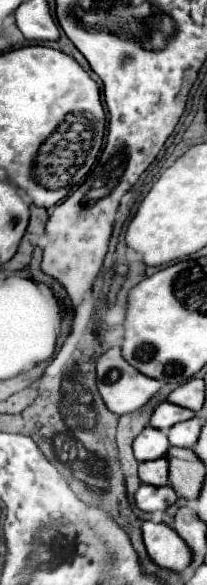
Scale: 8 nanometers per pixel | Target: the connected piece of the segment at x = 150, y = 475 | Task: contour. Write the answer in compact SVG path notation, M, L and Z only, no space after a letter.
M153 459L153 461L145 461L139 465L139 479L145 485L153 485L153 487L163 487L167 485L167 459Z

